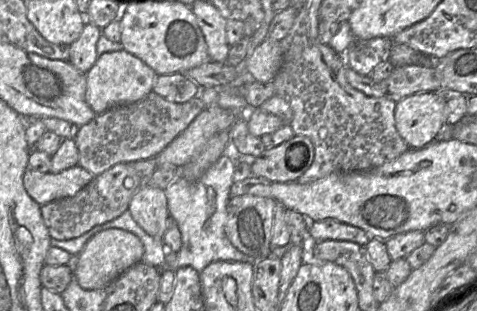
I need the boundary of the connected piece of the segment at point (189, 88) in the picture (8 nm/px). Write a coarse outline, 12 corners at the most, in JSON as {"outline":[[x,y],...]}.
{"outline":[[183,73],[158,75],[153,92],[185,103],[201,88]]}

